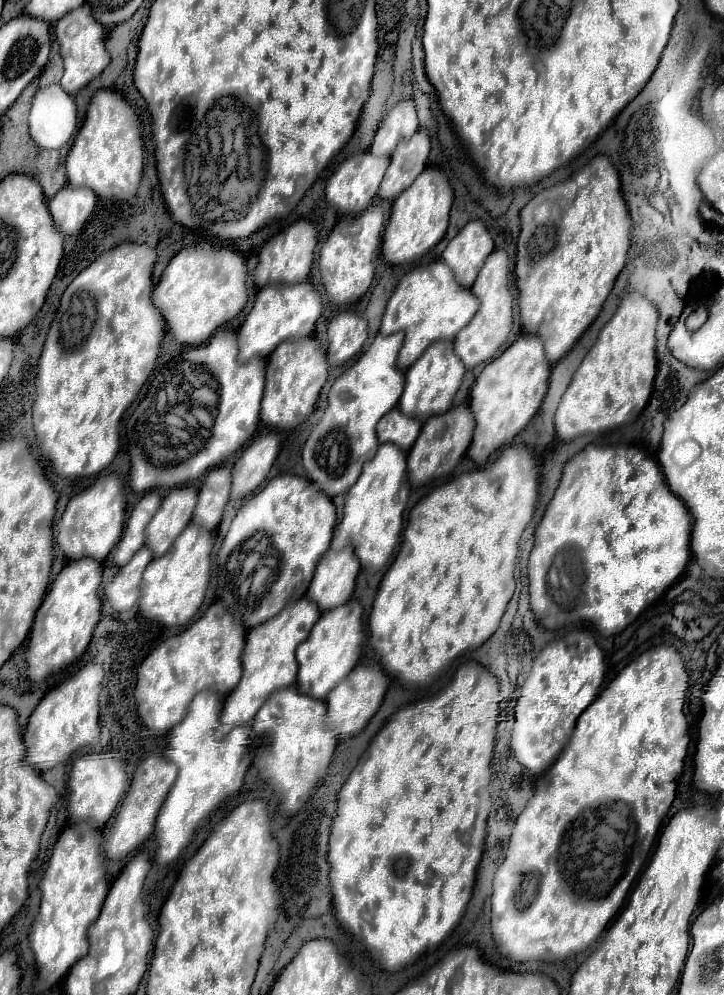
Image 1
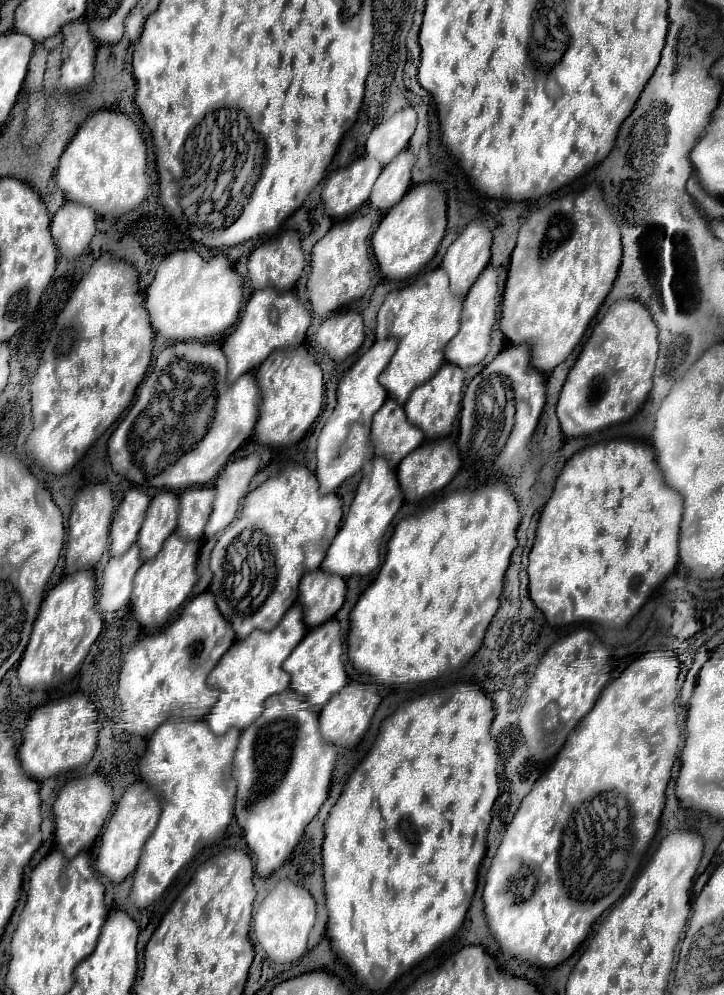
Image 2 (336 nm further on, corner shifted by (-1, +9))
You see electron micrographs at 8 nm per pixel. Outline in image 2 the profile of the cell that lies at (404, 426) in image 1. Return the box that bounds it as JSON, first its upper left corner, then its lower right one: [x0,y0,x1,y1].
[370,398,424,470]

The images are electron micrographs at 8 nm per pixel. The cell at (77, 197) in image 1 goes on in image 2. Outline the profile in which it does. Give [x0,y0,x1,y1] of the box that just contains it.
[52,202,96,258]

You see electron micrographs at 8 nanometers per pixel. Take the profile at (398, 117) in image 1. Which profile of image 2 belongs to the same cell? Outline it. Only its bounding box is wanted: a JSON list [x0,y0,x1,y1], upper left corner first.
[366,108,416,166]

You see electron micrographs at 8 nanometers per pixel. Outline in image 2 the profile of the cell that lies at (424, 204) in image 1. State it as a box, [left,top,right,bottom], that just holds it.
[372,182,446,280]

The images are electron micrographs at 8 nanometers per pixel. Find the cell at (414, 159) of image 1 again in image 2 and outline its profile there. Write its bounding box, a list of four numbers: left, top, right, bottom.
[370,150,414,212]

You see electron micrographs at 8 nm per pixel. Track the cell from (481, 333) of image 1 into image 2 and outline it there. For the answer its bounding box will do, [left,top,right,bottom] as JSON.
[444,266,500,370]

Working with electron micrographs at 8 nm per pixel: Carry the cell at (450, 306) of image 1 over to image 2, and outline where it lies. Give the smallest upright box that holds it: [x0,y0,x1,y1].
[376,268,462,406]

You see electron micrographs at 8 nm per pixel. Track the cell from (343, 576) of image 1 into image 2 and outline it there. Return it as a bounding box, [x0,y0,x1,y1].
[298,570,346,628]

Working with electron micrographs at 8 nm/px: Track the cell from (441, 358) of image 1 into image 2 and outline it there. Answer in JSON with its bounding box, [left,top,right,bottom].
[404,364,464,440]

